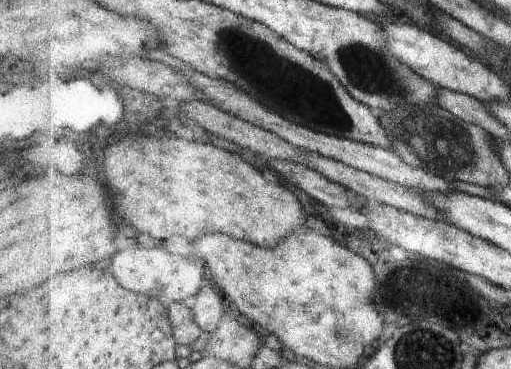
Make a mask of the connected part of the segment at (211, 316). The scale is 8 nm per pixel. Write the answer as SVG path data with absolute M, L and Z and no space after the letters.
M208 277L208 281L202 283L202 291L198 293L192 311L196 315L196 323L204 331L211 334L216 333L220 329L220 321L226 315L226 307L224 307L220 291L212 285L210 277Z

